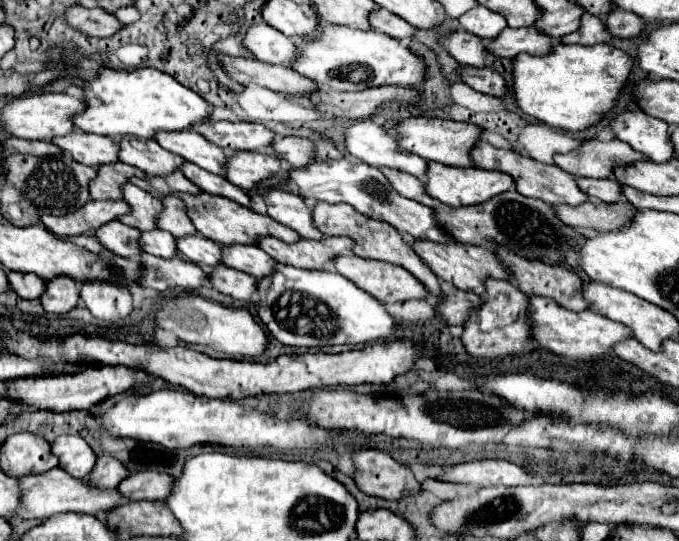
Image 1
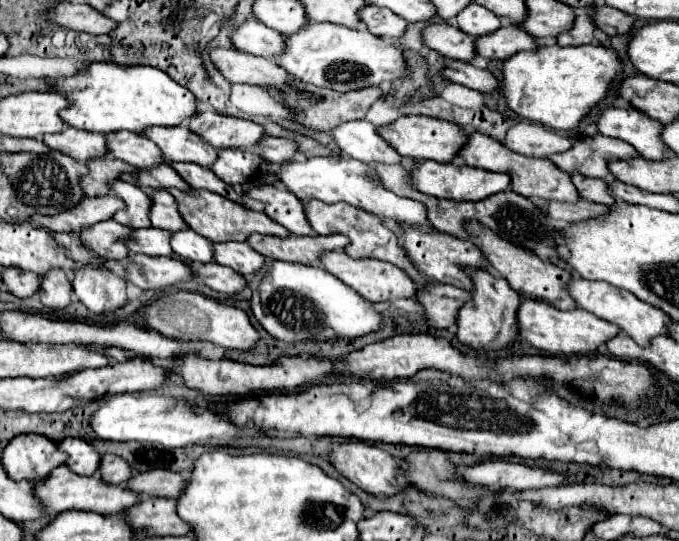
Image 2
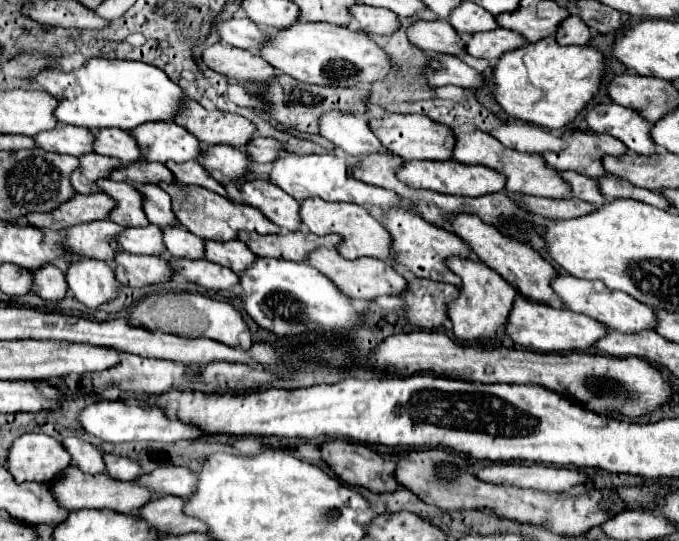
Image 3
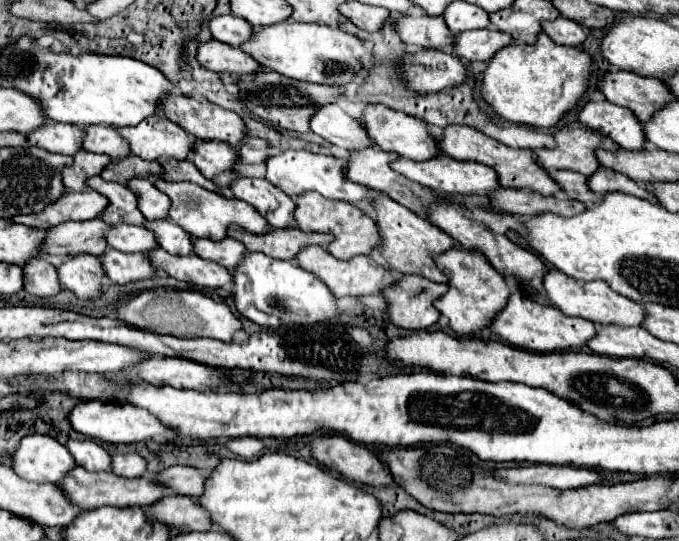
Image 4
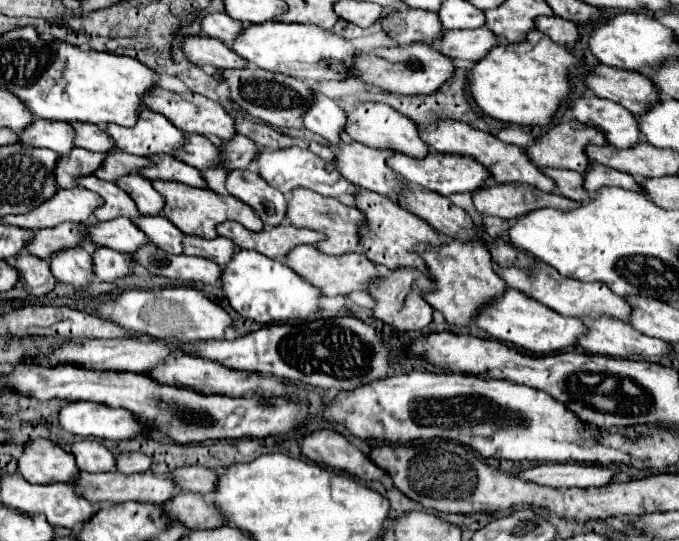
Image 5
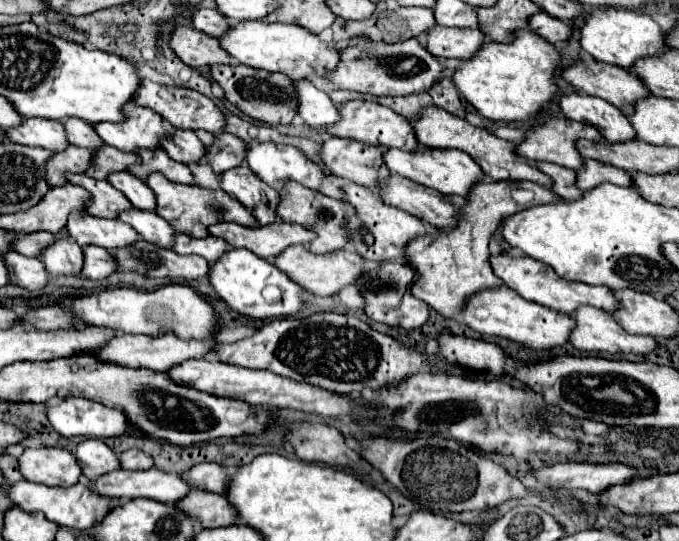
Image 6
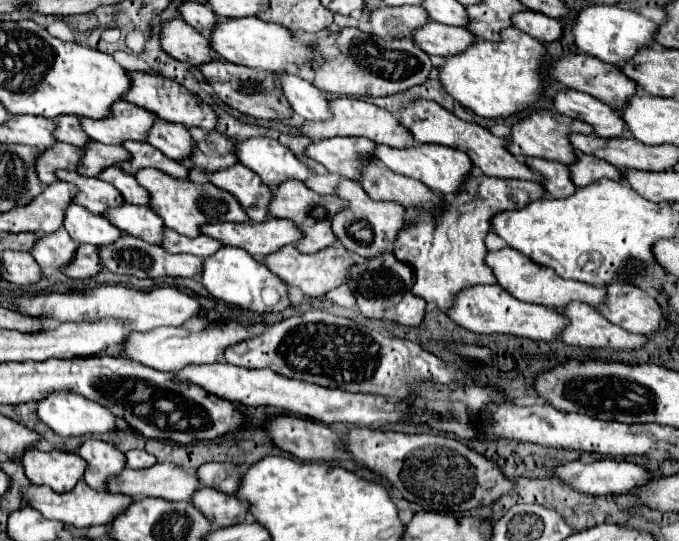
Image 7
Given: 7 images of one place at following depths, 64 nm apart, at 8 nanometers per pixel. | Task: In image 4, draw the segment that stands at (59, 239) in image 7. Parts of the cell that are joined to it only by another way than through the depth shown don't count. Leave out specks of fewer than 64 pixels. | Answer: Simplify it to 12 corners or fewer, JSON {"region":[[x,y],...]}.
{"region":[[74,254],[58,268],[64,288],[98,298],[104,282],[98,256]]}

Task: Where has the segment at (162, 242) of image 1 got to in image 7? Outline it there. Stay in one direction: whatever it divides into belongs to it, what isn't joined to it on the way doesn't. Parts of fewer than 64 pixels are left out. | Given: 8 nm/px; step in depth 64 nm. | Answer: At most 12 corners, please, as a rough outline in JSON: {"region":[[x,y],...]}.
{"region":[[78,204],[66,208],[64,228],[72,240],[112,244],[122,234]]}

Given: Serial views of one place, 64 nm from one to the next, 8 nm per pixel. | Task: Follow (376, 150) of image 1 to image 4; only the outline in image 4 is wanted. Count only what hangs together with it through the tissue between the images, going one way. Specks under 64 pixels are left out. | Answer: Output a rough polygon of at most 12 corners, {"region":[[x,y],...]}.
{"region":[[338,104],[310,118],[310,130],[334,146],[372,146],[360,122]]}

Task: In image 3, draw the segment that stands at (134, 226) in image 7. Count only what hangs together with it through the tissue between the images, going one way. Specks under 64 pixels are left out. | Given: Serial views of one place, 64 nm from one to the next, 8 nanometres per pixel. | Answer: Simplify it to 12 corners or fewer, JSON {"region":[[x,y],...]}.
{"region":[[180,224],[162,228],[174,258],[204,258],[204,240]]}

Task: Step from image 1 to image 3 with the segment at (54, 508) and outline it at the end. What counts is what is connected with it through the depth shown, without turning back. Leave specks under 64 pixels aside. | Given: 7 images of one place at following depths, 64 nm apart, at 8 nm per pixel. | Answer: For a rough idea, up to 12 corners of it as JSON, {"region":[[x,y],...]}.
{"region":[[68,466],[52,482],[68,510],[134,514],[152,498],[138,480]]}

